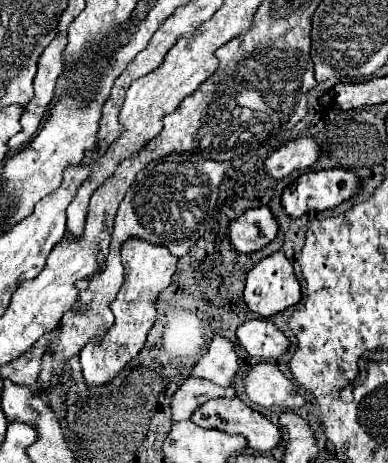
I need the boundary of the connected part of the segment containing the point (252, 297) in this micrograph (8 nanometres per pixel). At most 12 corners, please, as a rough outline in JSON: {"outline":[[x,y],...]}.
{"outline":[[282,251],[262,259],[246,279],[244,301],[272,317],[302,299]]}

